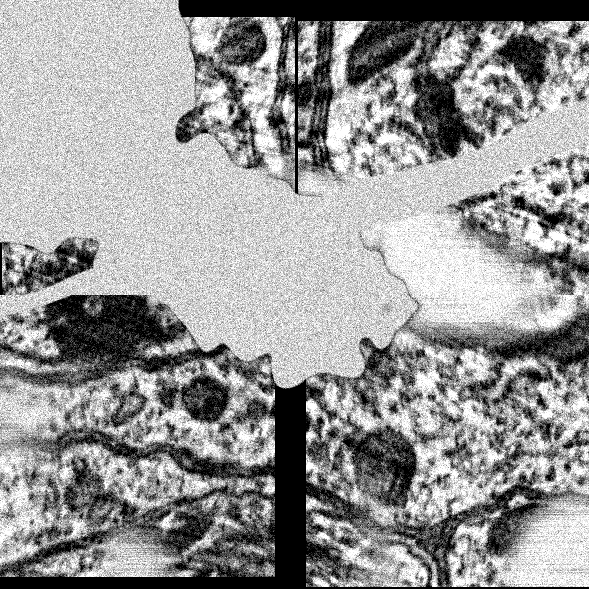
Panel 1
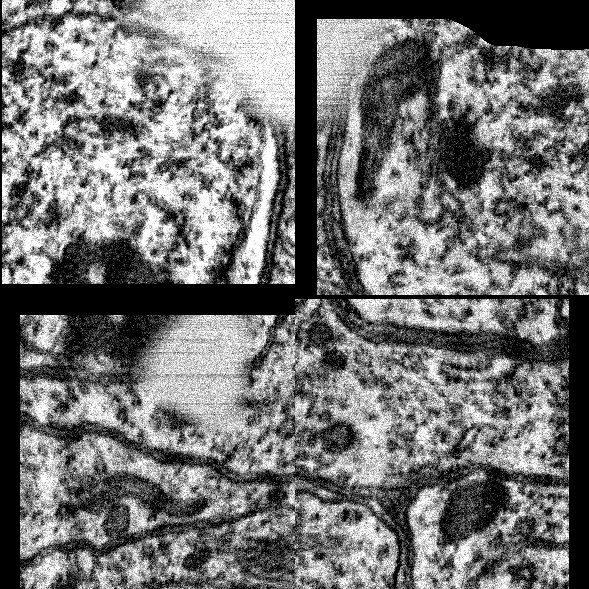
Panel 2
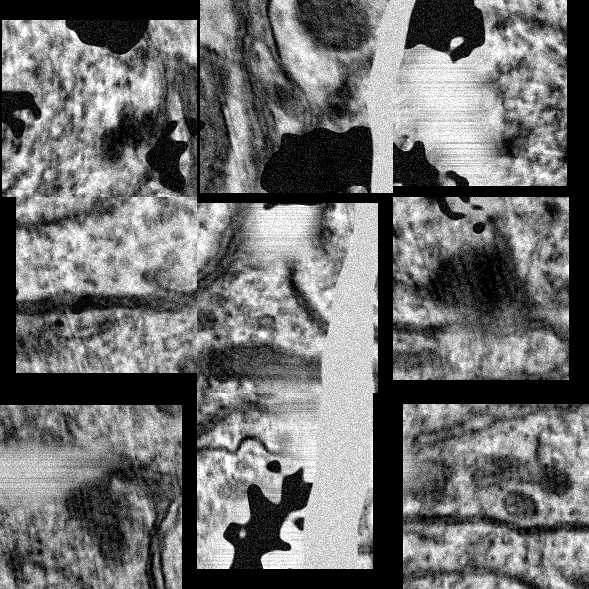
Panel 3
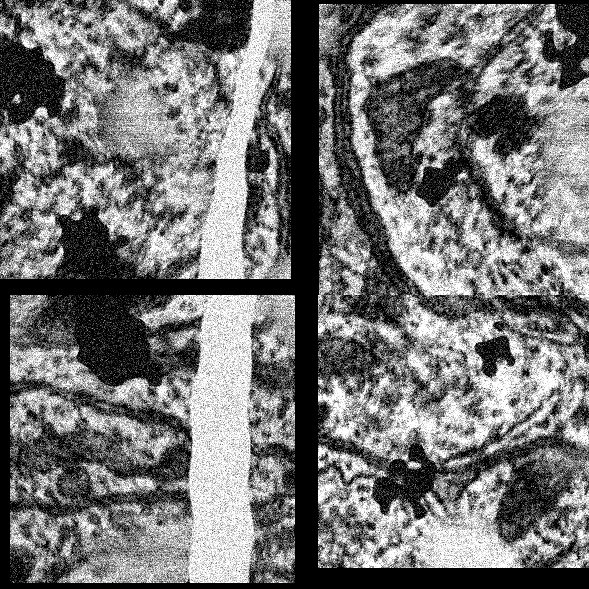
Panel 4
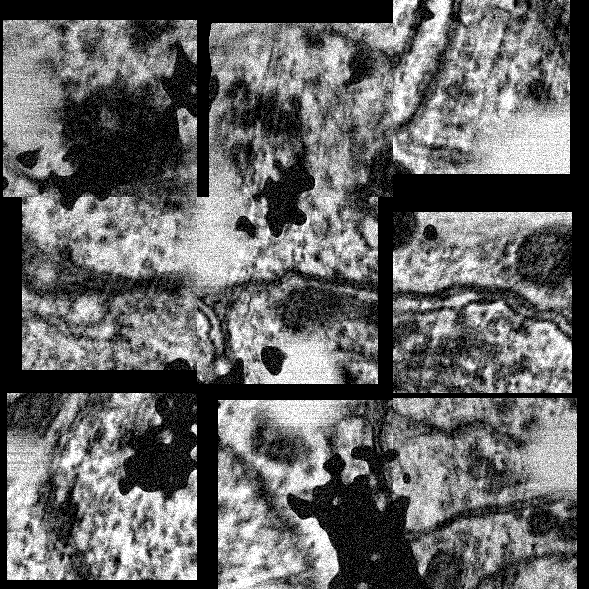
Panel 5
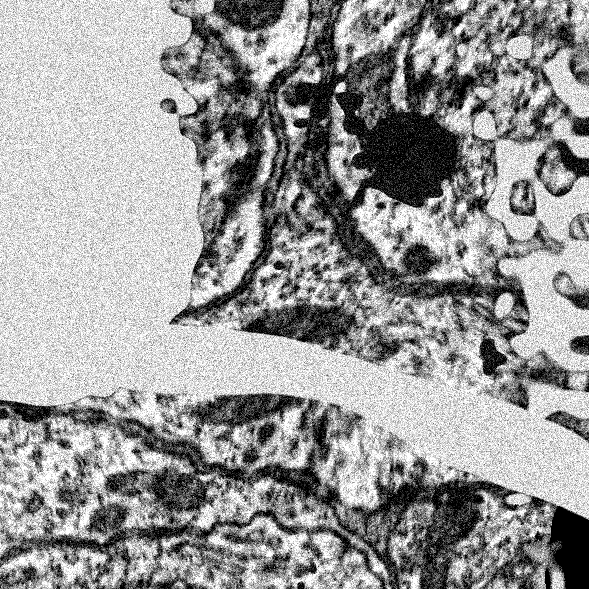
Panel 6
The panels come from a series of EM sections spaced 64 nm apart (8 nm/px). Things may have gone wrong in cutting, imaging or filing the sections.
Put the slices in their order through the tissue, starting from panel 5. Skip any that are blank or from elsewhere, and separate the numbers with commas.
5, 1, 2, 4, 3, 6

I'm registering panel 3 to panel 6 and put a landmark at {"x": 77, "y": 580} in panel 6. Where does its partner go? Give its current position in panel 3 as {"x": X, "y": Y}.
{"x": 552, "y": 565}

